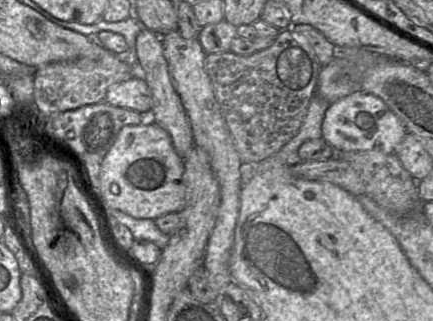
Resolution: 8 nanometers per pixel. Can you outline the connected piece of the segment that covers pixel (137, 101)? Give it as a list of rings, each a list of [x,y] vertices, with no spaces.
[[[131,77],[111,85],[107,90],[104,102],[140,113],[150,113],[152,95],[143,77]]]

